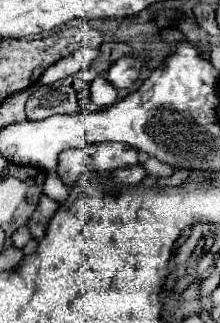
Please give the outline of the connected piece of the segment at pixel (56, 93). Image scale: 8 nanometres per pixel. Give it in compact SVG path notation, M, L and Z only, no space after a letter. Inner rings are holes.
M38 86L26 102L28 120L42 120L54 114L76 114L80 110L76 90L72 86Z

